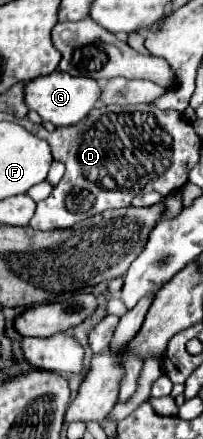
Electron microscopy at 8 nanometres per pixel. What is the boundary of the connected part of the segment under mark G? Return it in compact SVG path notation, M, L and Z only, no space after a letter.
M54 71L50 75L42 75L40 79L32 79L26 83L26 105L36 111L44 121L54 123L56 127L76 125L84 119L100 99L100 85L88 77L72 77L64 71Z

